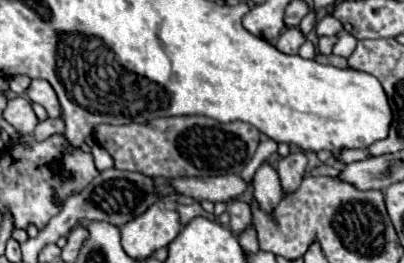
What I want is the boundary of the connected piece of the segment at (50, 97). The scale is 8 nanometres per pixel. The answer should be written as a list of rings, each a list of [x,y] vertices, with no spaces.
[[[40,78],[32,80],[32,84],[26,90],[26,94],[28,94],[28,98],[32,102],[42,104],[46,108],[46,112],[48,112],[50,118],[58,118],[60,116],[60,104],[58,104],[56,92],[54,92],[54,88],[46,80],[40,80]]]

